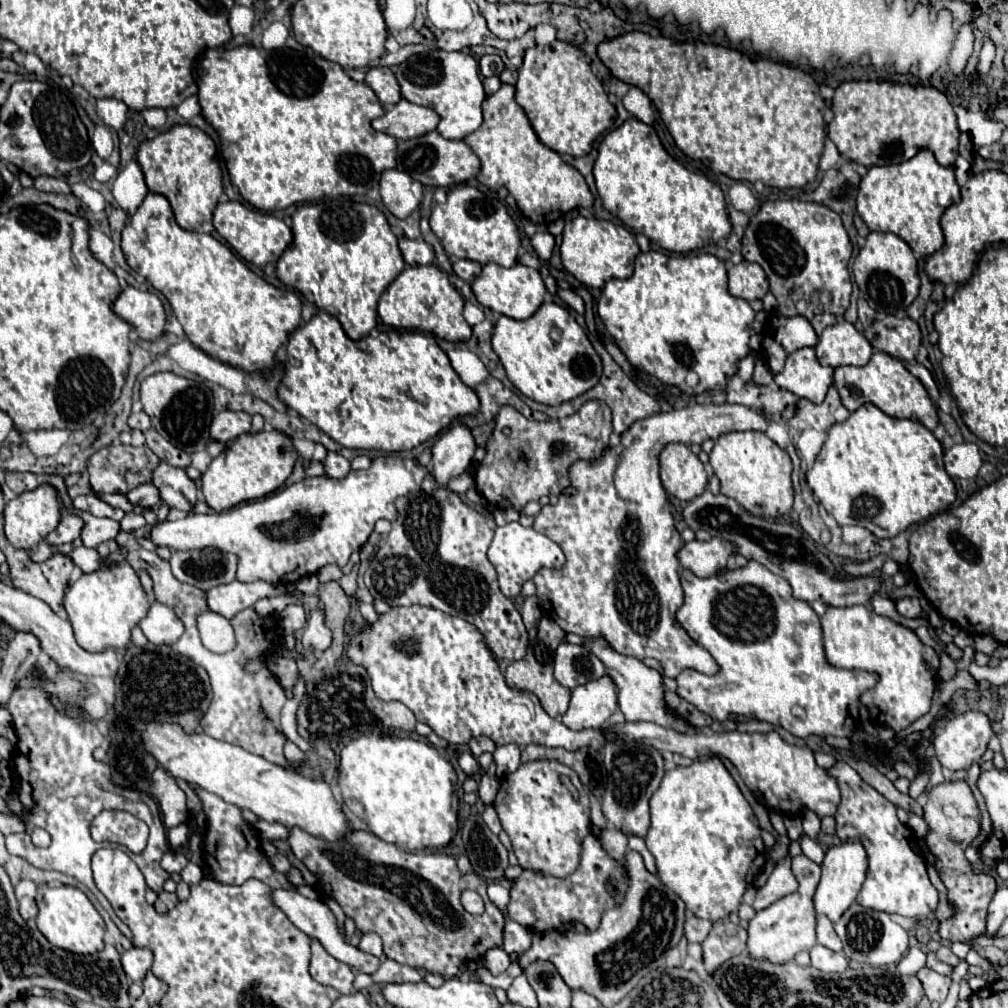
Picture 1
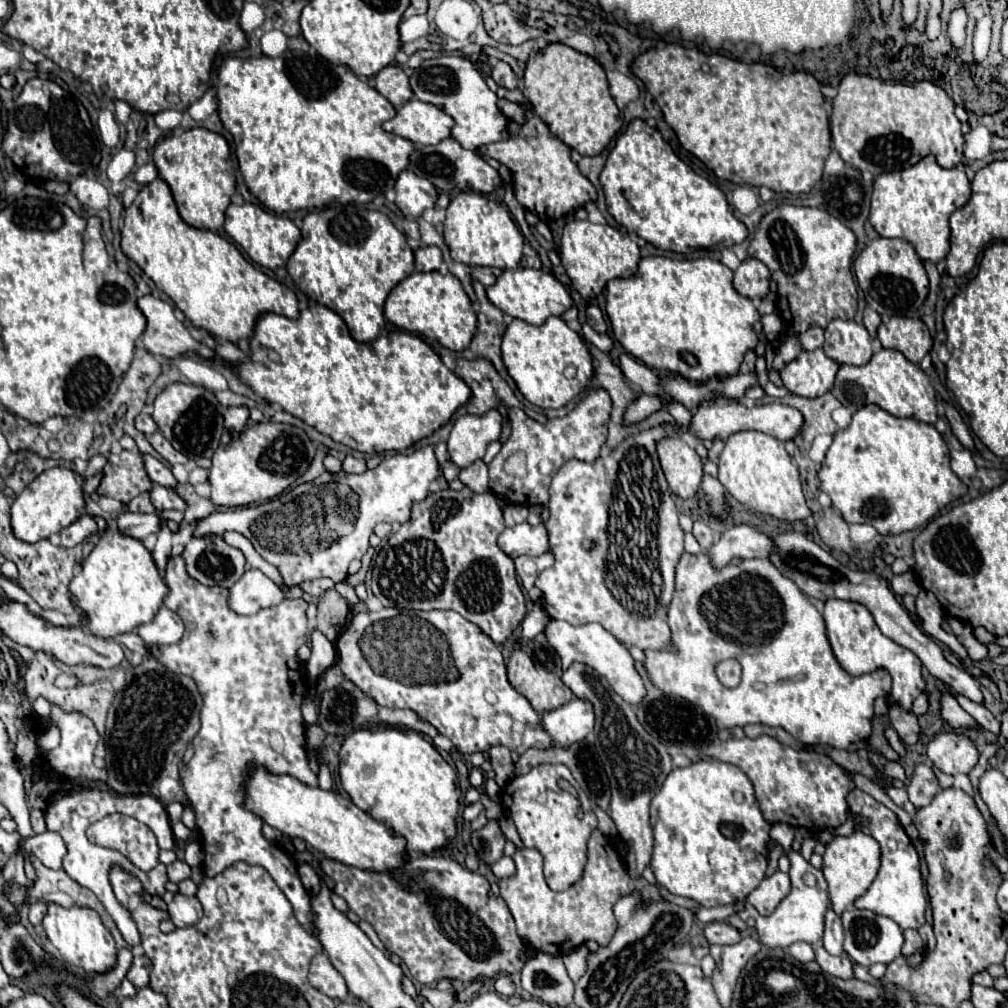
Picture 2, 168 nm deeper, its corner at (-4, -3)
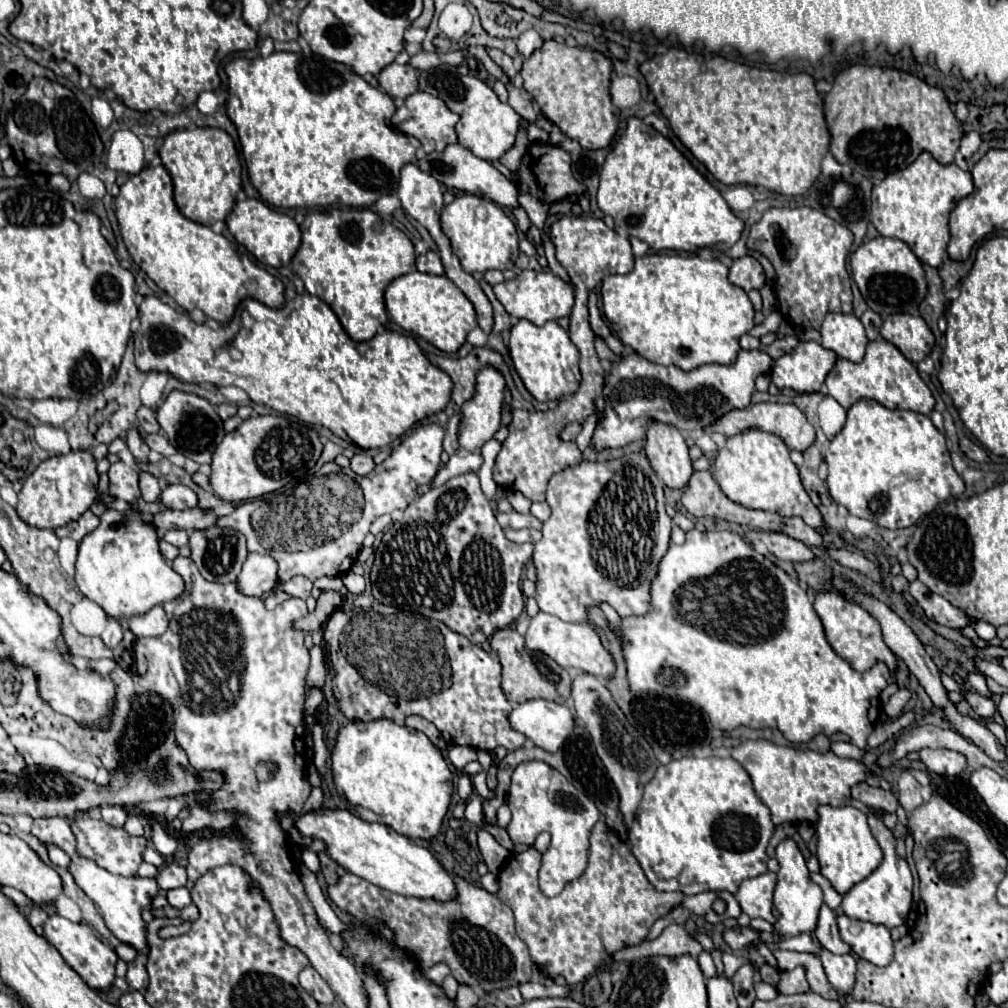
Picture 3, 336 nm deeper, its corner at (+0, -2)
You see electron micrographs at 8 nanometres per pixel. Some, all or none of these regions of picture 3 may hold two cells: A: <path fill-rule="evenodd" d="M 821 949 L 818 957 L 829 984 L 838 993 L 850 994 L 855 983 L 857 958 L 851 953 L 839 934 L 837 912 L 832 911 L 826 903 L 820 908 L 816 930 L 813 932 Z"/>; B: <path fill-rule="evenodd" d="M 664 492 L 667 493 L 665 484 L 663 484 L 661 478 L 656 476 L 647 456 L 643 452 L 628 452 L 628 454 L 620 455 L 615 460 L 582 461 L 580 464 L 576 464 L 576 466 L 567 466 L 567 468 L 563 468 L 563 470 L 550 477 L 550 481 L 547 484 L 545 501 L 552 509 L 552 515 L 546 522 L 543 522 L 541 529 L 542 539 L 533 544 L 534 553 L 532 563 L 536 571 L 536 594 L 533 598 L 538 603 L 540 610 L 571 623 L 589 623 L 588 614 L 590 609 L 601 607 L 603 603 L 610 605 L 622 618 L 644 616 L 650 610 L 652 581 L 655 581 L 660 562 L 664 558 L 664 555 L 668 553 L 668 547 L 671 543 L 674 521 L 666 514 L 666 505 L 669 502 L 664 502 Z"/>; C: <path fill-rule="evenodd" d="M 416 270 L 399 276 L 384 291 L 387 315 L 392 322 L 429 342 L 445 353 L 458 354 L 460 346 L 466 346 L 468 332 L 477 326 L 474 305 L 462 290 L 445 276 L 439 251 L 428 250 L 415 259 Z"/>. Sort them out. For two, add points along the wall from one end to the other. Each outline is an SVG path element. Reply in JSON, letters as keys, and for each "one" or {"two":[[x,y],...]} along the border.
{"A":{"two":[[821,948],[825,947],[836,954],[850,953]]},"B":"one","C":{"two":[[417,269],[422,272],[444,275]]}}

